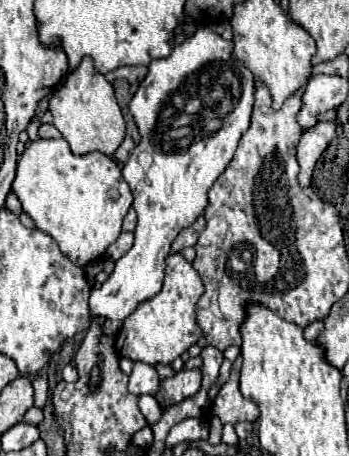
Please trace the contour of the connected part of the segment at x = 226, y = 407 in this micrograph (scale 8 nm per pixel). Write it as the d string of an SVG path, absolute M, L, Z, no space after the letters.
M241 357L233 361L231 377L225 385L221 385L215 401L213 401L213 415L225 423L239 423L239 421L255 421L259 417L259 407L253 401L247 401L239 391L239 371L241 371Z

